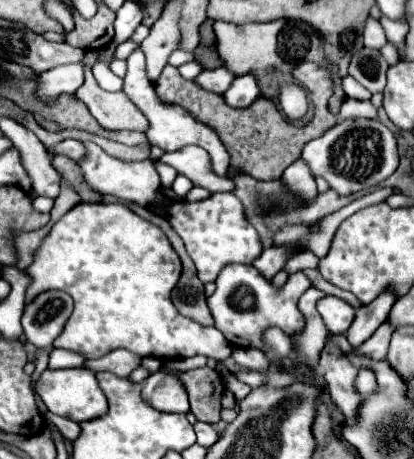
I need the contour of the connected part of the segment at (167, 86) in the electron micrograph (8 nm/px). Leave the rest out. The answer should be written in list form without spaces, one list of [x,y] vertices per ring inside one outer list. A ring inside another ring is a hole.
[[[302,62],[292,70],[294,78],[304,84],[312,92],[312,102],[314,102],[314,118],[306,126],[294,126],[286,122],[286,118],[278,112],[276,104],[270,98],[260,96],[256,102],[252,102],[248,108],[232,108],[224,102],[222,94],[208,92],[200,88],[194,80],[186,80],[180,76],[176,66],[166,64],[158,82],[156,82],[156,92],[160,98],[172,104],[184,106],[194,118],[200,122],[212,126],[218,134],[220,140],[224,142],[226,150],[230,156],[236,156],[236,166],[244,170],[244,174],[250,174],[256,180],[278,180],[282,172],[300,156],[302,148],[324,134],[324,130],[332,128],[336,124],[334,114],[328,110],[328,98],[334,92],[334,82],[330,78],[330,70],[316,64],[316,62]]]

